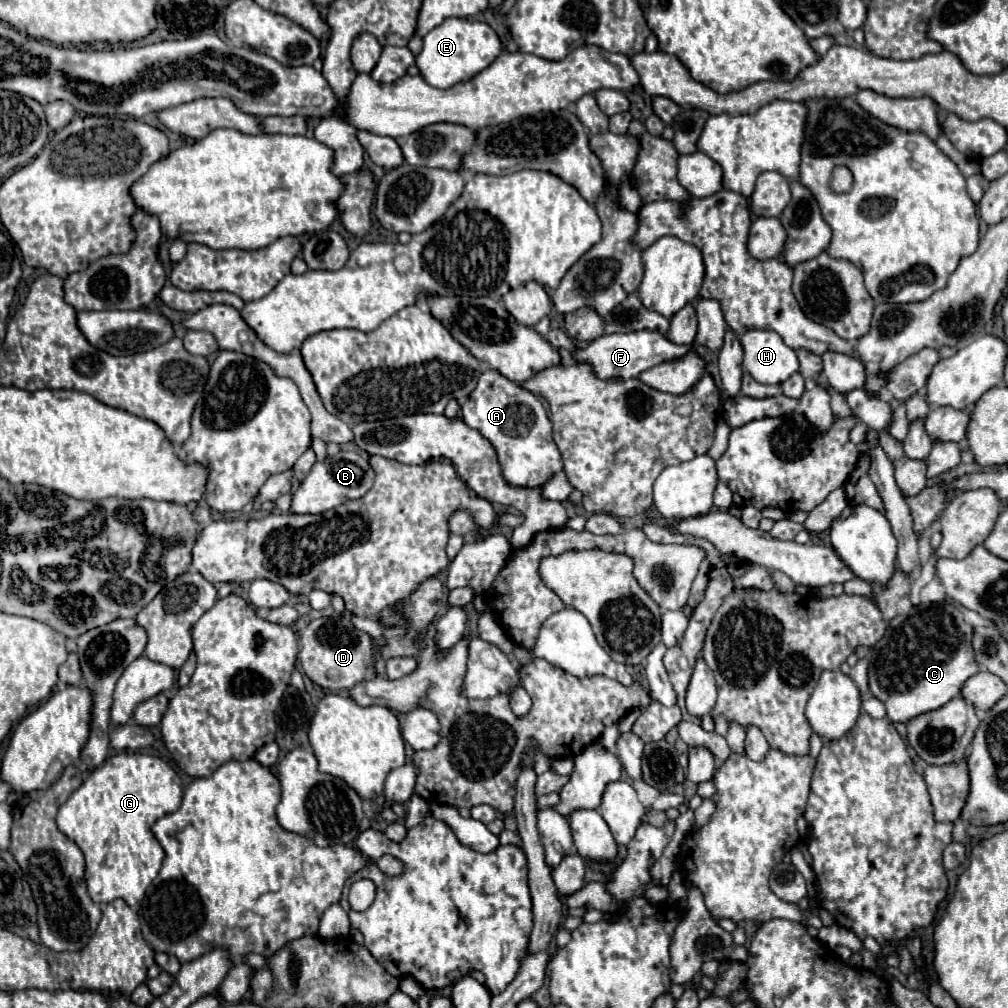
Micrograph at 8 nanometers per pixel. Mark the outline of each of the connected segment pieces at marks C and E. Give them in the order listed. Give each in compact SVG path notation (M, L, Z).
M946 602L932 606L912 606L908 614L890 620L886 634L874 646L874 662L870 666L870 692L886 706L886 712L892 722L908 722L922 712L944 706L948 700L960 694L960 688L964 688L966 680L980 670L976 658L972 656L970 638L972 628L962 622L958 610Z
M448 18L422 40L422 50L416 56L416 66L422 78L436 88L450 88L458 82L470 80L484 70L502 50L502 42L486 22L470 22L466 18Z

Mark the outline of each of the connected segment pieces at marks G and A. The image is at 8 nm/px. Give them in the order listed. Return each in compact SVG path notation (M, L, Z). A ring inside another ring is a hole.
M120 752L108 758L100 768L96 768L78 790L60 806L58 810L58 828L72 842L78 844L86 858L86 884L88 894L94 902L112 902L122 898L128 906L136 906L150 882L158 876L158 870L164 860L164 848L152 834L152 824L164 814L174 812L182 800L182 784L178 774L158 756L138 754L138 752Z
M496 370L482 372L472 396L462 404L462 420L494 444L502 474L510 484L542 486L562 470L562 458L552 440L552 424L542 402Z

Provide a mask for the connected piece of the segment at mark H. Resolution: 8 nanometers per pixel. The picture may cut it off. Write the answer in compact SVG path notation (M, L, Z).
M748 330L740 336L744 348L742 368L760 384L782 384L798 372L798 358L792 348L772 330Z

